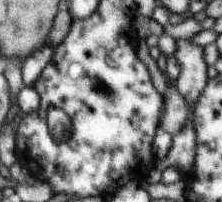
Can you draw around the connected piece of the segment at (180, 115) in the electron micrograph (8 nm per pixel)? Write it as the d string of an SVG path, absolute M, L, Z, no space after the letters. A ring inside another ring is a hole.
M170 80L170 88L164 93L165 109L160 121L160 131L173 136L178 134L192 114L192 104L177 92Z

